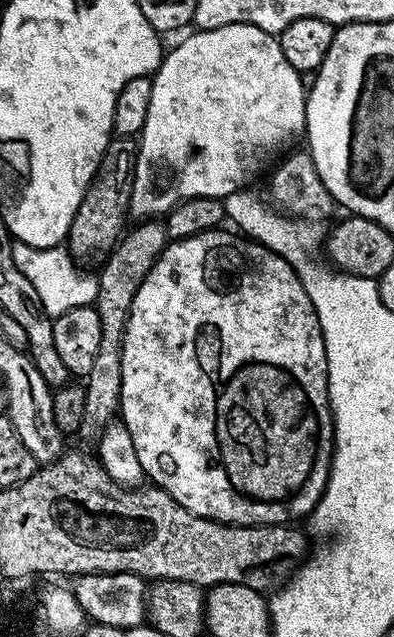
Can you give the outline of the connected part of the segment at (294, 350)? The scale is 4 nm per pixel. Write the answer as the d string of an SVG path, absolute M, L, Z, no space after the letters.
M215 229L205 231L199 235L193 235L187 239L175 239L167 242L166 248L160 253L156 265L144 277L144 285L136 293L136 301L132 301L132 309L126 326L126 336L122 342L122 398L120 400L120 422L126 426L128 433L132 433L132 445L136 445L136 457L140 457L143 476L153 486L162 487L173 499L188 513L196 513L205 519L214 519L217 523L234 523L238 527L268 527L272 523L293 524L302 521L313 511L314 506L320 501L324 493L326 483L330 479L330 461L334 458L334 417L330 409L330 386L328 385L328 361L326 360L326 346L324 345L324 333L320 329L320 321L316 317L316 309L310 304L308 293L300 281L300 277L294 272L294 266L283 255L269 251L262 243L255 243L249 237L243 237L233 230Z

